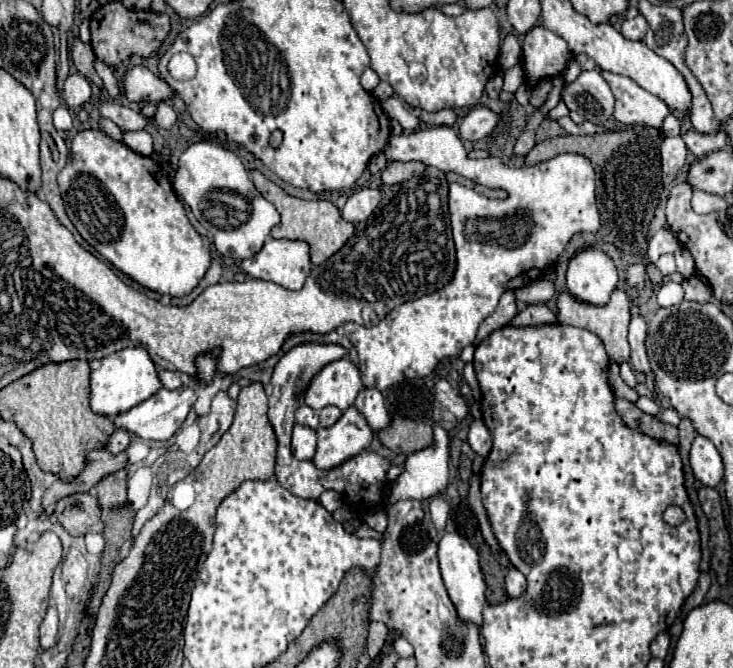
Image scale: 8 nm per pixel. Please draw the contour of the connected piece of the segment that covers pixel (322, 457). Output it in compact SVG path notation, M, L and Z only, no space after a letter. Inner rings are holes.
M349 406L337 424L331 428L317 428L317 452L313 462L317 468L335 468L347 458L363 452L373 438L365 416L357 412L355 406Z

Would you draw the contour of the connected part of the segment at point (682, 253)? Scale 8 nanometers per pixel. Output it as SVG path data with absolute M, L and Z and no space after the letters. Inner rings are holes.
M679 246L679 248L675 250L675 260L677 260L677 270L679 270L685 278L689 278L689 276L695 274L695 260L693 260L691 252L689 252L685 246Z

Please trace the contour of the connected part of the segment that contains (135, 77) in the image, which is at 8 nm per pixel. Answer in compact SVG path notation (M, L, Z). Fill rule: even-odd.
M135 66L133 70L129 70L123 78L121 90L123 96L135 104L145 104L145 102L157 104L173 96L171 86L159 76L155 76L151 70L147 70L145 66Z

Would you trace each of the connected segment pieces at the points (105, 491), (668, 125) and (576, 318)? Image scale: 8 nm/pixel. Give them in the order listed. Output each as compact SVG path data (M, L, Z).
M119 470L107 478L103 478L95 486L97 500L101 504L101 510L113 510L125 506L127 500L127 472Z
M669 114L667 118L665 118L665 122L663 122L663 136L679 136L681 134L681 128L679 128L679 120L673 116L673 114Z
M615 290L611 296L611 302L603 308L597 306L589 306L589 304L581 304L579 300L575 300L569 294L561 294L559 296L559 314L557 314L557 322L559 324L571 324L571 326L579 326L585 328L593 334L597 334L607 350L609 362L611 364L621 364L629 360L629 344L627 344L627 330L629 330L629 320L631 320L631 304L629 298L623 290Z

